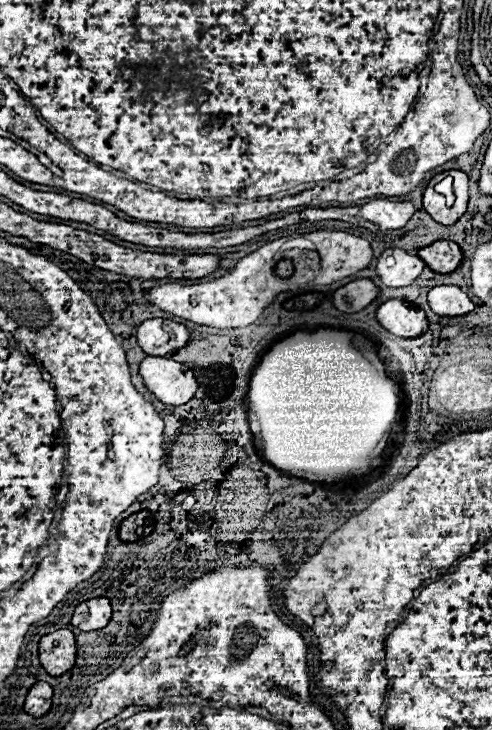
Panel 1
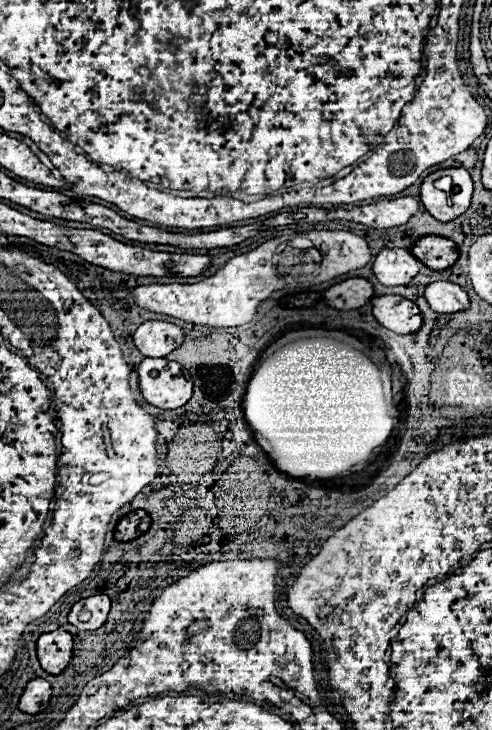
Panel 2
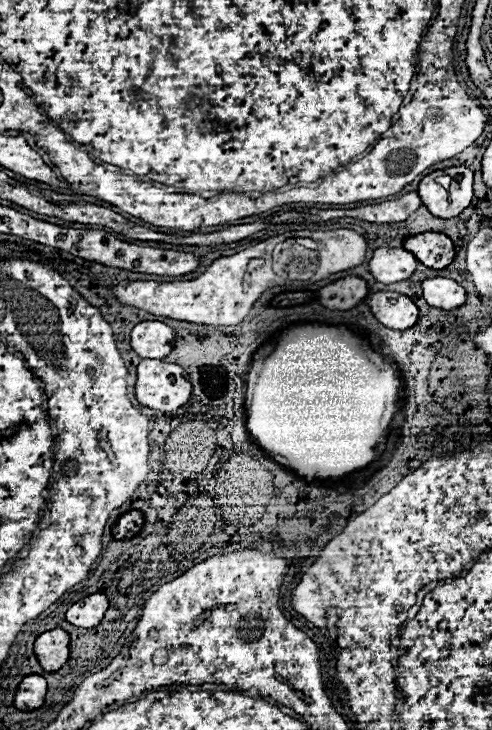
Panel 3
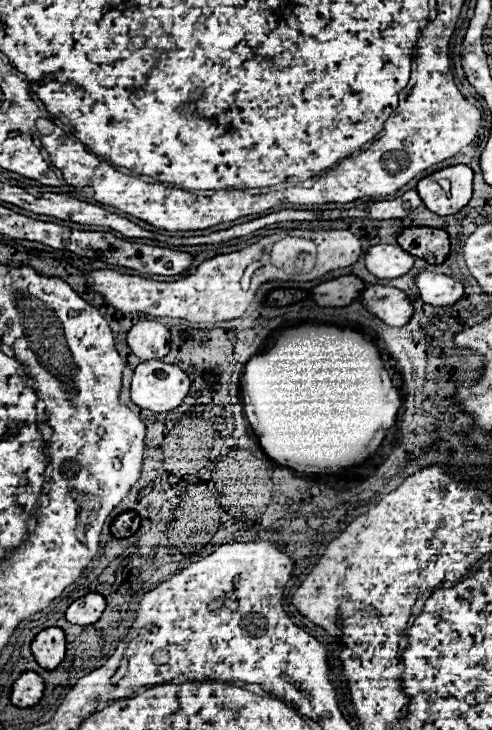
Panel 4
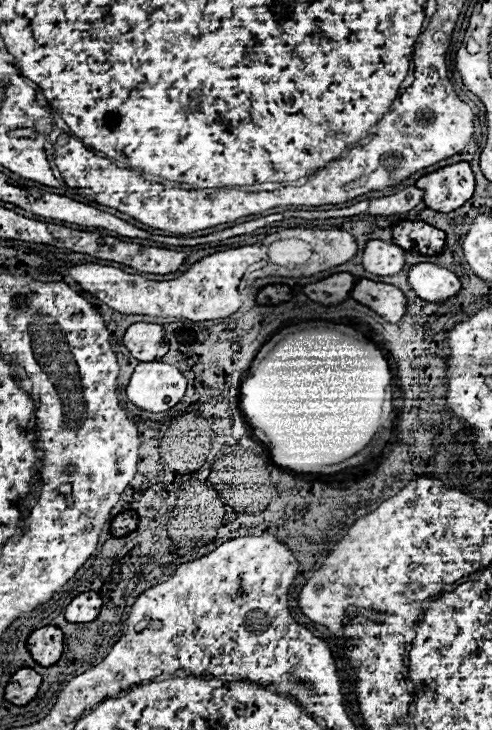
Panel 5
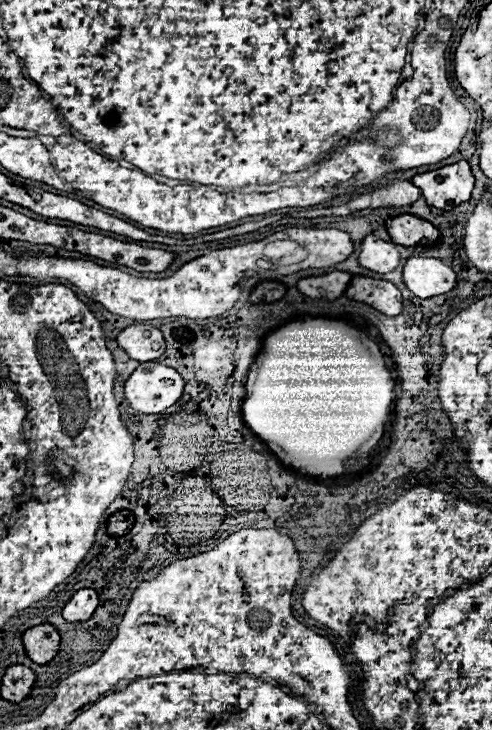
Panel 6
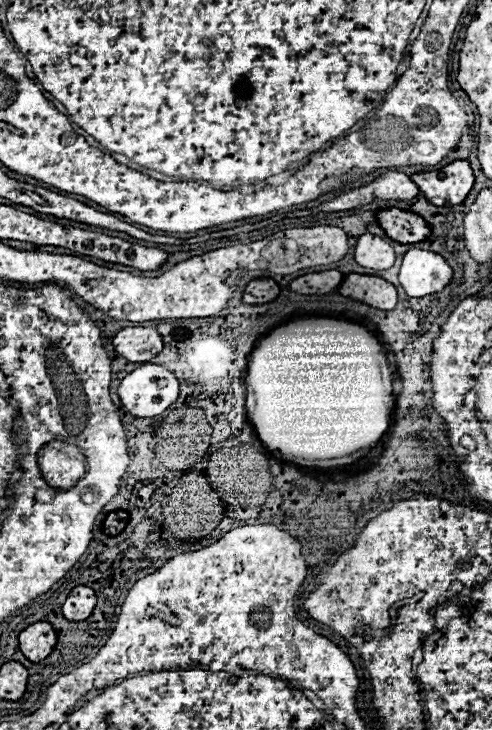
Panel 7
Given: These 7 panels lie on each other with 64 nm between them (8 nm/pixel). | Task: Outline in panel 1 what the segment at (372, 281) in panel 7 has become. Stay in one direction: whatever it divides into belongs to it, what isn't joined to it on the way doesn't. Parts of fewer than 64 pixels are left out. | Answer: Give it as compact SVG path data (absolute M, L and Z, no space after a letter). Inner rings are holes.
M388 300L376 312L378 322L398 338L418 338L428 330L426 314L404 300Z

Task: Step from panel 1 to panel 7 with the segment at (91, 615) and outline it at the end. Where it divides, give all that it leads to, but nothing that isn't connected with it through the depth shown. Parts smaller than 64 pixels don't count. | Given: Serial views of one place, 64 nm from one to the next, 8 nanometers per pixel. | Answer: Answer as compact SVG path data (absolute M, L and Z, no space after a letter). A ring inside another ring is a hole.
M78 586L66 598L66 602L62 606L62 612L64 612L66 620L80 622L80 620L90 618L94 606L96 606L96 594L94 594L94 590L88 588L88 586Z

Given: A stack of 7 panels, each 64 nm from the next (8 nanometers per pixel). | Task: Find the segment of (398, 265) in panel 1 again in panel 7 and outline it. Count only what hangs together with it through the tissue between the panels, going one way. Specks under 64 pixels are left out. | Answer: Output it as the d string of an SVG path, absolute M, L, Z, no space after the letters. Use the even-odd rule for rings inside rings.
M362 234L354 248L354 258L364 268L390 270L394 266L396 252L384 238L374 234Z

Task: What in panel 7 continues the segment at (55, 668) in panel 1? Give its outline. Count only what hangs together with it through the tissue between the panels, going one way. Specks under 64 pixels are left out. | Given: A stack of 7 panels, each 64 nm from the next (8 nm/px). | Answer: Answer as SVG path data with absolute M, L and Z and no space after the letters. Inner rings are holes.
M36 622L20 632L20 650L32 662L48 658L56 646L56 632L48 622Z

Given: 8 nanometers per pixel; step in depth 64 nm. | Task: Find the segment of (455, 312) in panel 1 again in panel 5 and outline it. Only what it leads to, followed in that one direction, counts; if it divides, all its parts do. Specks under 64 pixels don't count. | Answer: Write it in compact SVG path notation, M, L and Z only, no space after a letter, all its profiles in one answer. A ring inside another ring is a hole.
M416 264L408 274L410 286L426 302L446 302L462 290L460 280L436 264Z

